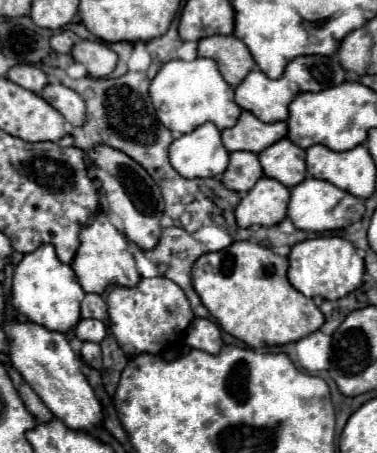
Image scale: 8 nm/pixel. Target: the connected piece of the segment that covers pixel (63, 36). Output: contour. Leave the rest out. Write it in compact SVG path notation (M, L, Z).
M62 31L62 33L56 33L50 37L50 45L56 53L70 53L72 45L78 41L80 41L80 37L74 31Z

